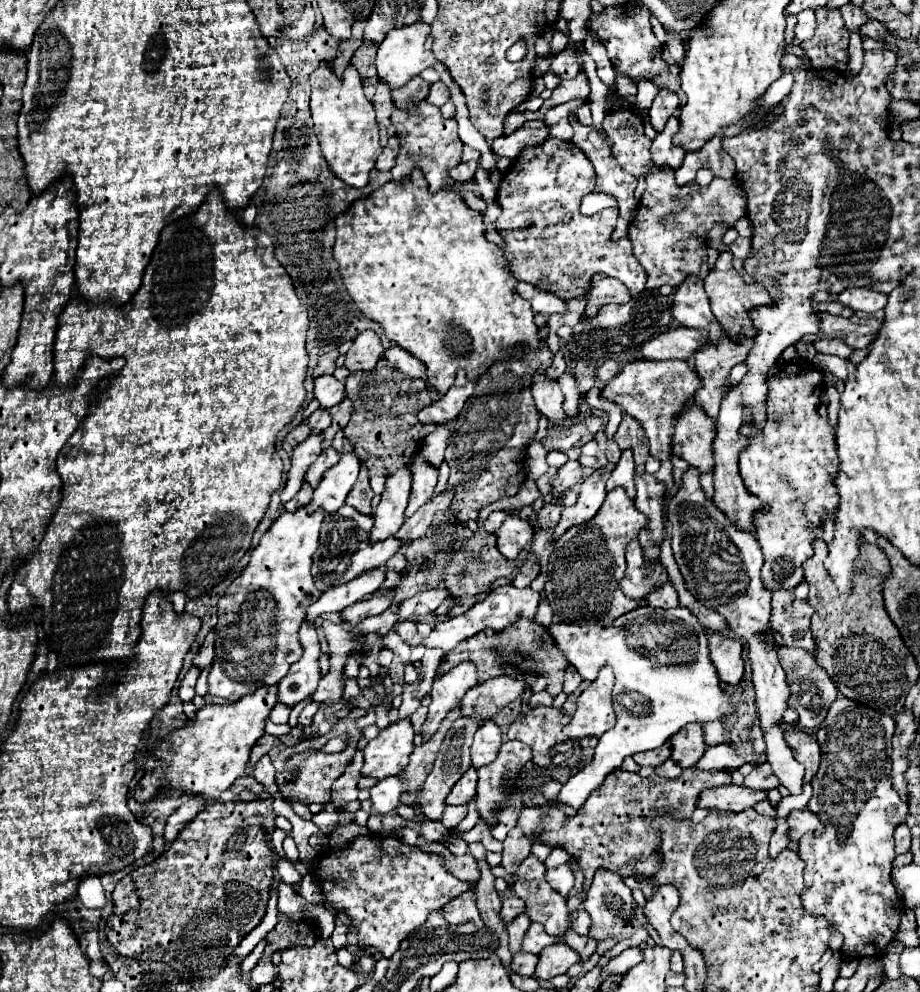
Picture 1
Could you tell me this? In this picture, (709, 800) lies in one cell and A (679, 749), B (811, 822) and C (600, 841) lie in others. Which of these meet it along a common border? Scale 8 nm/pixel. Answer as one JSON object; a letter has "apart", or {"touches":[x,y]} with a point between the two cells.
{"A":"apart","B":"apart","C":{"touches":[711,788]}}

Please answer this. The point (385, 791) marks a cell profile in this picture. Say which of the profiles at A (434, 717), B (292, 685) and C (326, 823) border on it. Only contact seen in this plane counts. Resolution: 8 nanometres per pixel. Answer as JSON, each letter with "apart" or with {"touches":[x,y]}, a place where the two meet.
{"A":"apart","B":"apart","C":"apart"}

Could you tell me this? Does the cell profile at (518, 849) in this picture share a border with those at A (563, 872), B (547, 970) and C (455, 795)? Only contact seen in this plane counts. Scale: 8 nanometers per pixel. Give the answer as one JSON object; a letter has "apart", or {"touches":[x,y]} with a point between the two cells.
{"A":"apart","B":"apart","C":"apart"}

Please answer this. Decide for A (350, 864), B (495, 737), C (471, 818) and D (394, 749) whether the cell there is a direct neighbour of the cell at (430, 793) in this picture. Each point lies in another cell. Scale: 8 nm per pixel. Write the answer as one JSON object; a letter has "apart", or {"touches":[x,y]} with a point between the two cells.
{"A":"apart","B":{"touches":[471,744]},"C":"apart","D":"apart"}

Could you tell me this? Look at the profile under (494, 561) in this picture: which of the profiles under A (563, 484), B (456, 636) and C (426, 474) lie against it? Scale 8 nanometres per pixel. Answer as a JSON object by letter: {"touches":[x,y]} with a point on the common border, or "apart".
{"A":"apart","B":{"touches":[471,606]},"C":"apart"}

